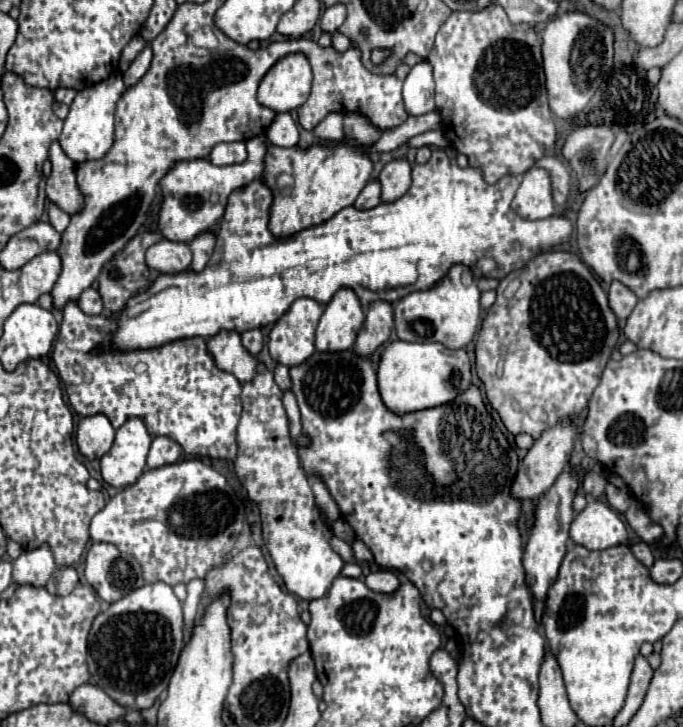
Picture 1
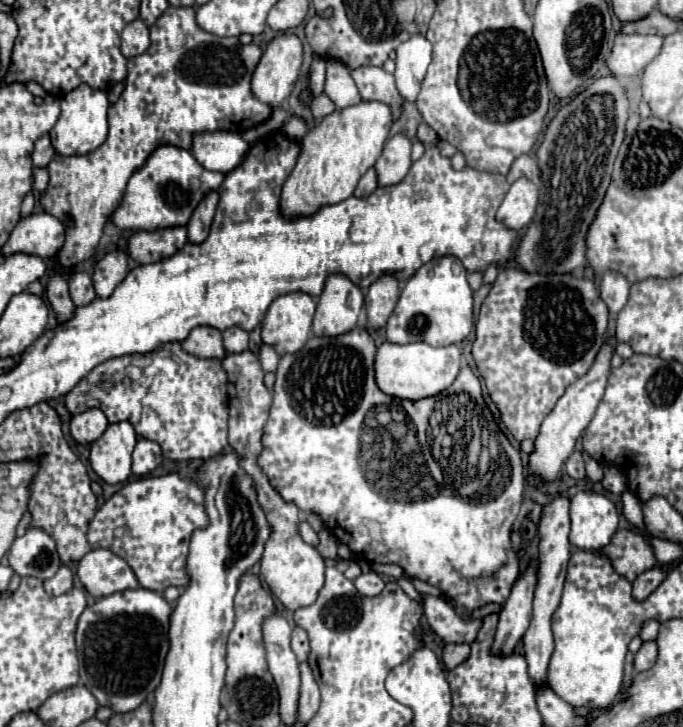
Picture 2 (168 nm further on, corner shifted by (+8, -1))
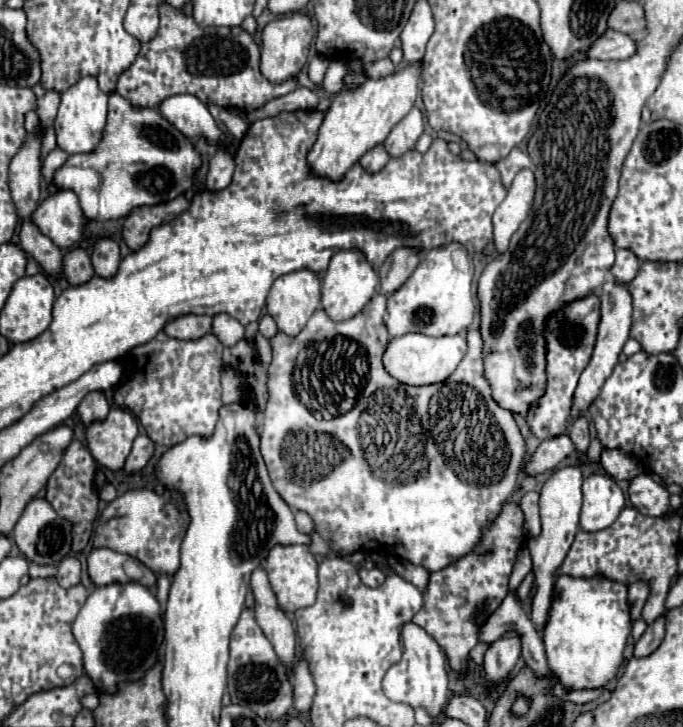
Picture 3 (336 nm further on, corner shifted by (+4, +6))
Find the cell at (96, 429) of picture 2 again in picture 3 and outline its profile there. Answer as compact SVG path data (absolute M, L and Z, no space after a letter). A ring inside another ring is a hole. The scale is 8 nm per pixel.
M91 392L91 394L87 394L83 400L81 400L81 404L77 406L77 414L79 414L79 418L81 418L81 422L85 424L85 426L89 426L91 422L101 422L101 420L105 420L107 418L107 414L109 414L109 402L107 402L107 398L105 398L105 394L103 392Z

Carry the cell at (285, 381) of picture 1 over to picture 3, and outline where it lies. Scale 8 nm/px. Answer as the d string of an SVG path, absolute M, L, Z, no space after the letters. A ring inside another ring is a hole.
M265 314L265 316L261 318L261 322L259 322L259 332L261 332L267 340L271 340L271 338L277 334L277 326L275 326L275 322L273 322L273 318L271 318L269 314Z

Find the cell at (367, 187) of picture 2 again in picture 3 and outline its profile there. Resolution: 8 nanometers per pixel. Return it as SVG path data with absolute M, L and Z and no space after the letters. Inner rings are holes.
M375 146L373 150L369 150L361 160L359 164L369 172L369 174L375 174L379 170L383 170L383 166L389 162L389 154L385 152L383 146Z

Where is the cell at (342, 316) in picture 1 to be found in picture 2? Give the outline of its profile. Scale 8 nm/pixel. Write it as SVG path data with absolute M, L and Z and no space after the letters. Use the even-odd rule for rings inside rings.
M329 275L317 301L313 333L317 337L337 337L355 329L363 307L363 291L345 275Z

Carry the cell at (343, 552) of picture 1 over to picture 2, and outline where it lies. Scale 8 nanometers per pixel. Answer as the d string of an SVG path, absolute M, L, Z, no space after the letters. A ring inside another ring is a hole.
M301 519L301 523L299 523L299 535L301 535L301 539L303 539L305 543L309 543L309 545L313 545L313 547L319 543L317 533L313 531L313 527L311 527L305 519Z

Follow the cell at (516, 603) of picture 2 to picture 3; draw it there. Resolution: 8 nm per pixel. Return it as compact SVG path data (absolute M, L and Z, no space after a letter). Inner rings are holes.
M515 630L505 632L499 640L489 644L483 660L485 674L491 682L501 682L509 676L521 656L521 634Z

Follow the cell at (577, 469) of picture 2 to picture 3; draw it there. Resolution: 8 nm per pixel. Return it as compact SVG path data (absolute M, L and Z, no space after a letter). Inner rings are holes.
M581 416L577 418L569 430L567 430L571 442L575 444L575 450L577 454L585 454L587 448L589 448L589 442L591 442L591 430L589 430L589 418L587 416Z

